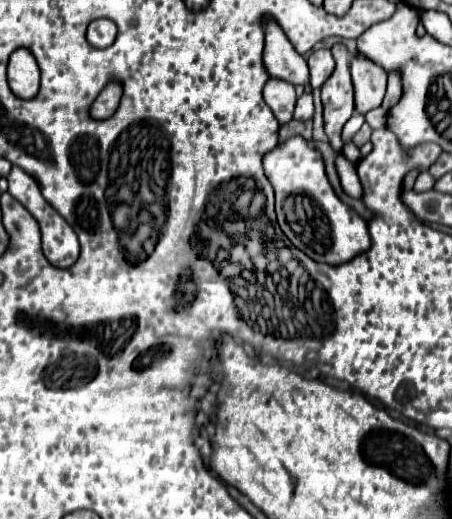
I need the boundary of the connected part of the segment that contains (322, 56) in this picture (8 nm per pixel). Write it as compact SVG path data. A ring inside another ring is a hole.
M320 48L320 50L312 52L312 56L308 58L308 66L310 66L310 84L314 88L322 86L334 72L332 52L328 48Z

